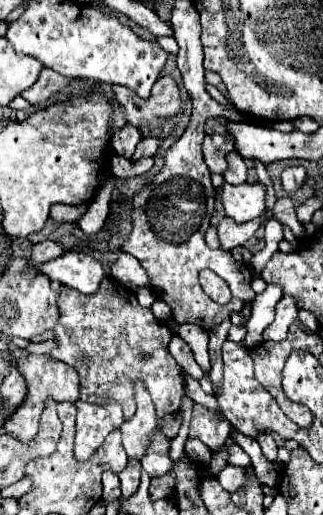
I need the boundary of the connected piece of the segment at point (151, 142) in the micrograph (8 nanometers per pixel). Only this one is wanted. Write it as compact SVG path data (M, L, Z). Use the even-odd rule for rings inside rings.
M142 137L140 143L136 145L136 153L132 155L132 159L138 161L138 159L142 159L142 157L154 155L154 153L158 151L160 143L162 143L162 139L158 139L158 137Z

